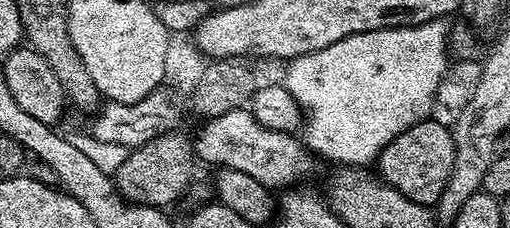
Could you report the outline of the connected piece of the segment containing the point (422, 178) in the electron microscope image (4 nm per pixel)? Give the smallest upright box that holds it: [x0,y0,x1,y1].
[377,117,455,205]

